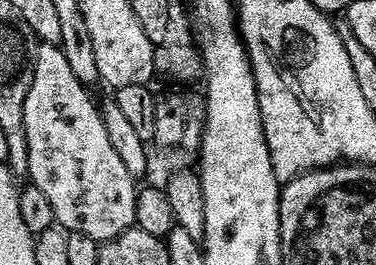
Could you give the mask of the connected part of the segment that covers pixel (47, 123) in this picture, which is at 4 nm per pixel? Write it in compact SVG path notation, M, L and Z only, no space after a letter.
M37 43L35 53L32 58L32 81L30 88L26 90L26 100L22 106L22 122L26 126L26 154L28 155L28 174L27 179L34 186L38 186L38 190L42 190L42 194L46 194L47 200L50 201L50 210L54 210L54 218L59 227L68 232L81 232L82 234L90 234L90 238L94 238L97 242L112 240L119 232L124 232L127 228L133 227L136 222L136 194L137 185L134 183L134 177L128 173L126 166L122 166L122 158L118 158L114 146L110 146L110 138L106 135L106 126L100 117L100 109L97 101L92 101L89 89L82 82L78 82L78 78L74 78L74 70L70 70L70 65L66 63L66 54L62 54L62 50L55 44Z

